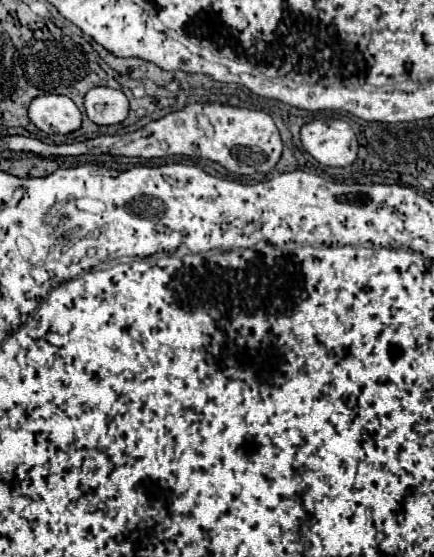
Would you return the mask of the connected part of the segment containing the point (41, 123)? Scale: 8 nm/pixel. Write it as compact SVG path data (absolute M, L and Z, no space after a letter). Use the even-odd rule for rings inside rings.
M65 95L35 97L29 105L31 121L45 133L67 135L81 127L81 111Z

